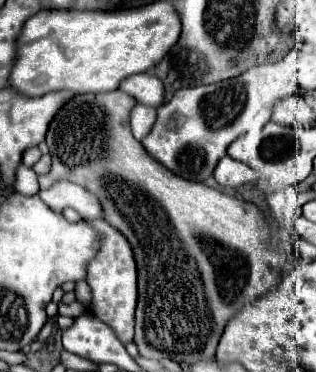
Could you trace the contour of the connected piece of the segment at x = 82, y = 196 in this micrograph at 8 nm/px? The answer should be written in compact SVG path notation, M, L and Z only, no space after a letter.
M58 181L58 185L52 185L50 189L40 191L38 197L56 213L60 213L64 207L72 207L80 213L84 221L102 219L102 209L98 201L94 201L94 195L86 193L86 189L70 181Z

